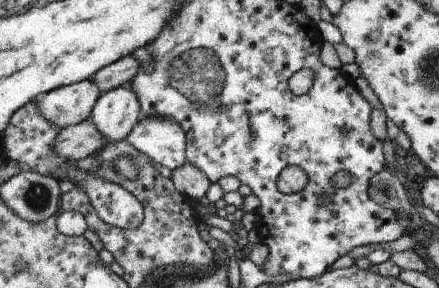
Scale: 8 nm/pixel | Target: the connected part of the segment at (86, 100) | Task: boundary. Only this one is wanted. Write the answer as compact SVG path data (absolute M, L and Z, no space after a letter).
M86 79L47 92L37 99L38 110L46 120L63 129L88 119L101 94L94 80Z

